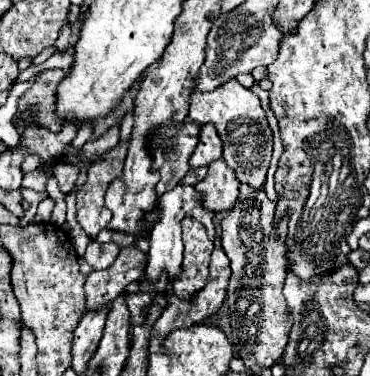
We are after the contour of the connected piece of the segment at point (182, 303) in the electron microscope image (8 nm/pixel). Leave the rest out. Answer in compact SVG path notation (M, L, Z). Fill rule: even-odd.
M220 238L214 240L214 252L212 252L212 262L210 262L210 276L208 276L208 284L200 290L200 294L194 296L192 302L188 300L180 300L174 294L168 294L170 306L166 310L162 310L162 316L158 318L158 322L152 326L152 338L150 338L150 352L164 352L162 348L162 340L172 332L172 330L180 330L180 328L190 328L194 324L202 324L206 318L210 318L212 314L216 314L226 298L226 288L228 288L228 280L230 280L230 262L228 256L222 250Z

